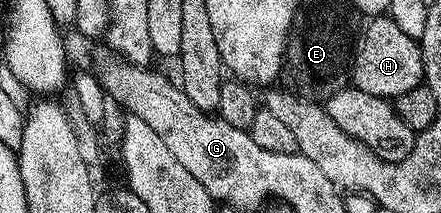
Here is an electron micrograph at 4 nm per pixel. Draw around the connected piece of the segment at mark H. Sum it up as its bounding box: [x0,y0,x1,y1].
[351,16,424,100]

